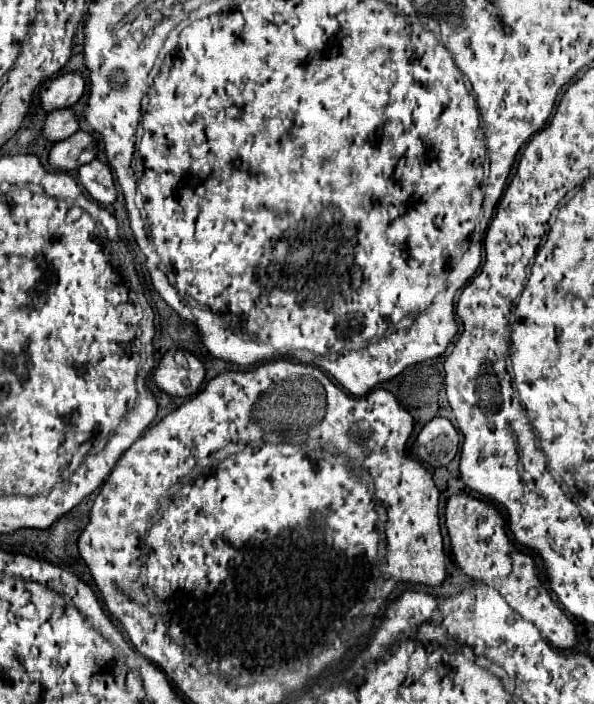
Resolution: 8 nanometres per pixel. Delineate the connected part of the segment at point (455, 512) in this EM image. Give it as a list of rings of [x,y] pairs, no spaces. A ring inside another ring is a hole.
[[[457,494],[449,498],[445,516],[447,516],[445,524],[453,546],[453,556],[461,566],[461,570],[467,576],[471,576],[475,582],[483,582],[499,590],[499,594],[507,600],[507,604],[523,618],[533,622],[555,648],[561,648],[561,650],[573,648],[577,642],[573,622],[551,600],[543,580],[539,578],[533,558],[527,552],[519,552],[511,544],[507,536],[507,522],[499,506],[493,502],[473,498],[469,494]],[[531,590],[535,590],[537,594],[531,596],[529,594]]]

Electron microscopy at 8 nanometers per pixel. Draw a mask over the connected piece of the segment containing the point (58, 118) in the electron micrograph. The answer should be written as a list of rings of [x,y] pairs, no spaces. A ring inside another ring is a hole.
[[[63,108],[63,110],[55,110],[49,112],[43,124],[43,138],[49,142],[61,142],[65,138],[69,138],[71,134],[75,134],[79,128],[75,112],[71,108]]]

